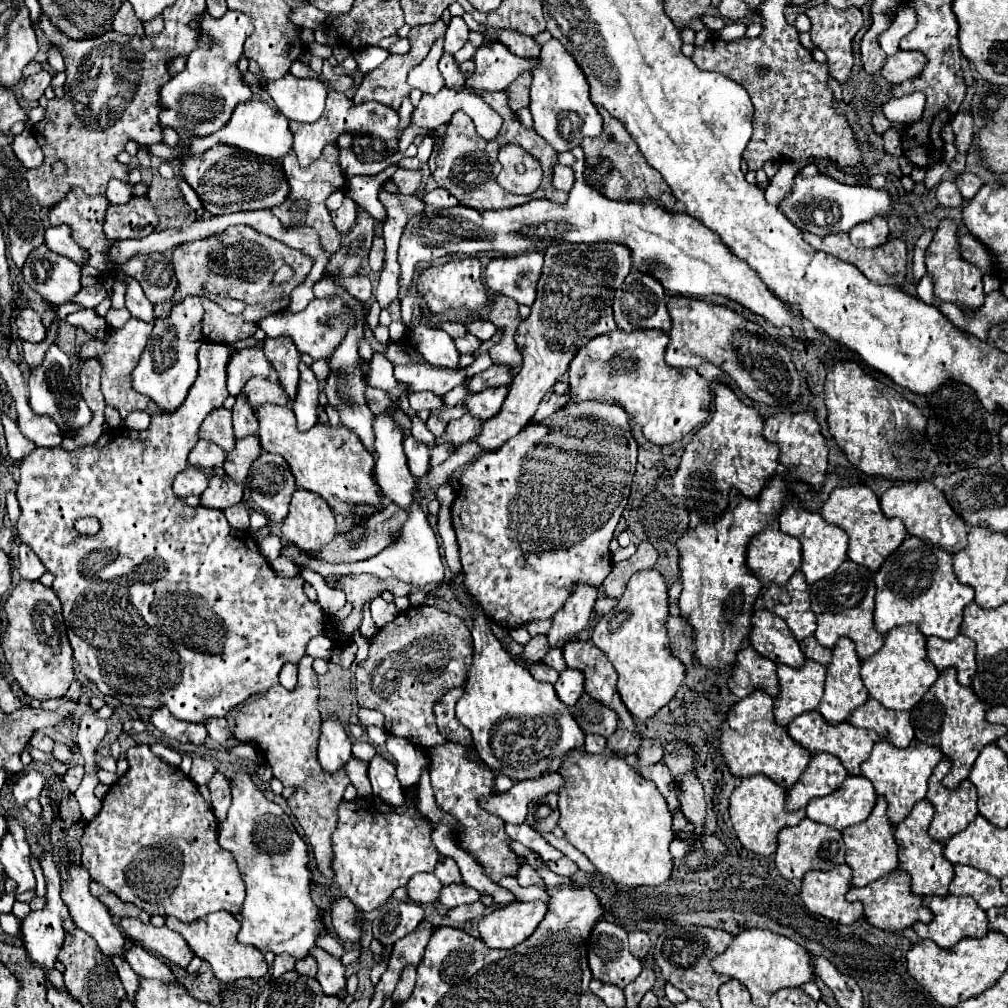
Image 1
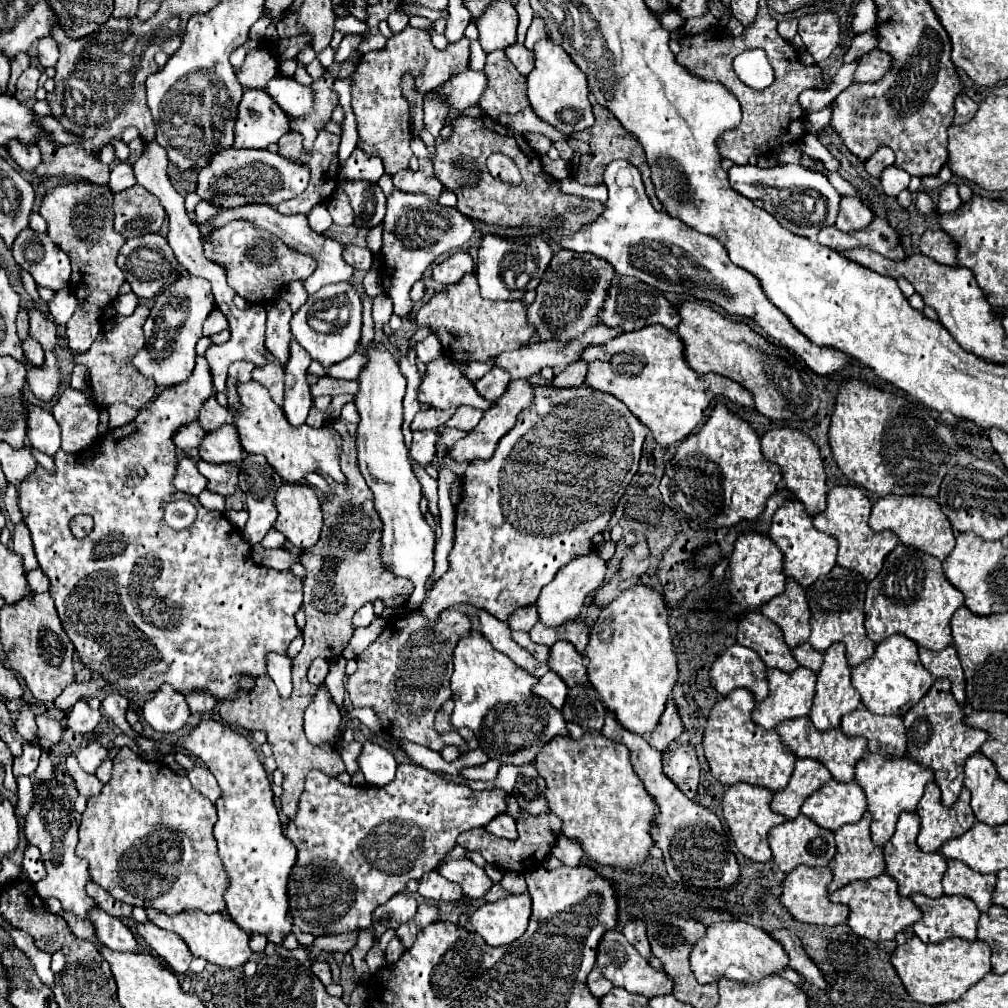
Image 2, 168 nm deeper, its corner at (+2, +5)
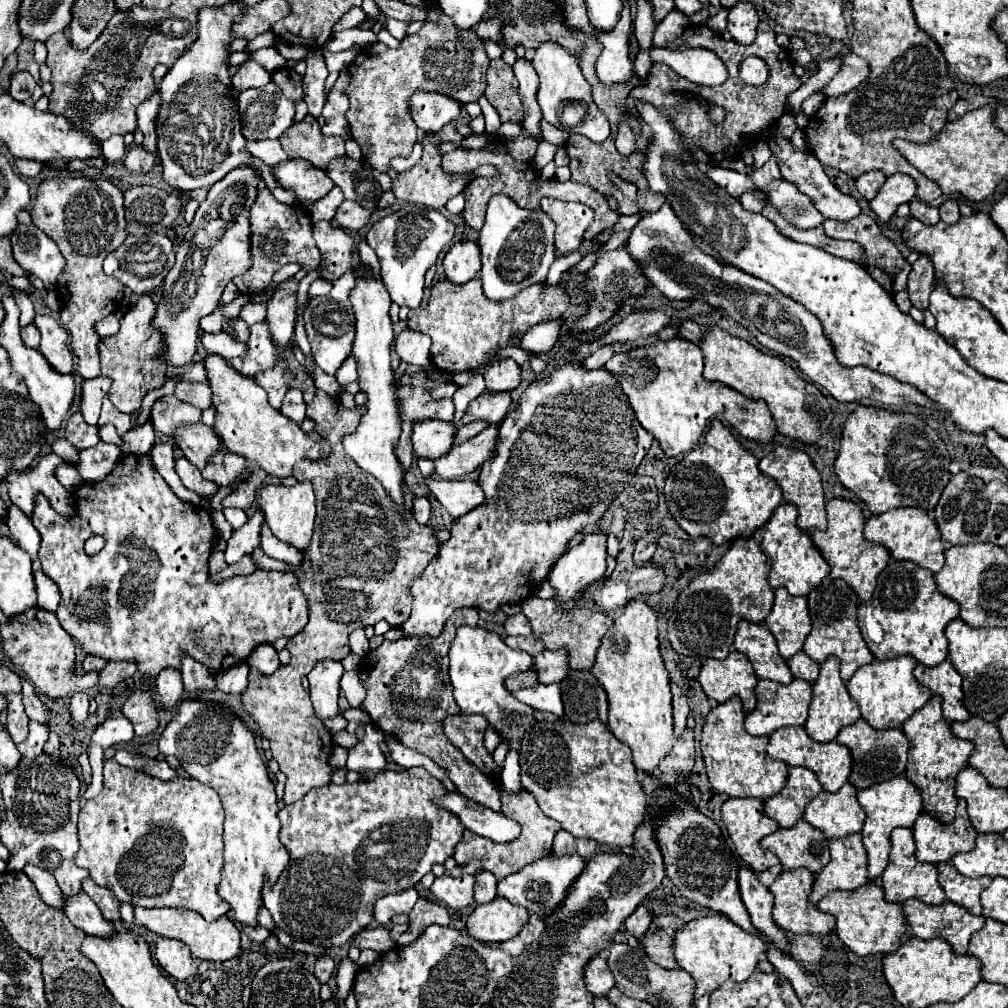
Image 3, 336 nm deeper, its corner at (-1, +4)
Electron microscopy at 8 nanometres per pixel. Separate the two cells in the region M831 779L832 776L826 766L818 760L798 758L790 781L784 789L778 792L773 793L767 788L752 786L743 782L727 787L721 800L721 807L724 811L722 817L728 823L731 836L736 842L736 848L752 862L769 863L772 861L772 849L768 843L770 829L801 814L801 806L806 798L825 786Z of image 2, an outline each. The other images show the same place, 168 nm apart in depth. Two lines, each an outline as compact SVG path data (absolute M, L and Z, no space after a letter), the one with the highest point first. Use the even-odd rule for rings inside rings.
M798 758L787 786L773 793L770 808L773 812L792 820L801 814L801 806L806 798L831 779L832 776L826 766L818 760Z
M740 782L727 787L721 800L721 807L724 811L722 817L728 823L731 836L736 842L736 848L752 862L769 863L772 861L773 854L768 843L768 834L770 829L775 828L778 824L783 824L787 820L785 816L773 812L770 808L772 797L773 792L770 792L767 788Z

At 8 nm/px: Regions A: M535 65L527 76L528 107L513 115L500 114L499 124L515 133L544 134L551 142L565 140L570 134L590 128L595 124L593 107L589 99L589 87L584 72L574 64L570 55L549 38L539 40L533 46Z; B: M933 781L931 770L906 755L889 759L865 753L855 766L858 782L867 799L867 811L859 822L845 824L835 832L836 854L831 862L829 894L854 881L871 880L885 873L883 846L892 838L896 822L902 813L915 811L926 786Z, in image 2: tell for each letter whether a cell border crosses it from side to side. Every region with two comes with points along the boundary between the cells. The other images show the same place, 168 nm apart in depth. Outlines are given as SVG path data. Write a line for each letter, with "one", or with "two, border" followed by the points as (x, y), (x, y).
A: two, border (529, 105), (539, 117), (567, 136)
B: two, border (868, 811), (872, 820), (869, 824), (870, 839), (882, 848)

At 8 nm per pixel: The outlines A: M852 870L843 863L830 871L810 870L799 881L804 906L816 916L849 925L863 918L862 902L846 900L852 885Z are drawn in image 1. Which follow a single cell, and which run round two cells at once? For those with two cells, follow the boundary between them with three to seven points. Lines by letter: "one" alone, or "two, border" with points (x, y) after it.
A: one

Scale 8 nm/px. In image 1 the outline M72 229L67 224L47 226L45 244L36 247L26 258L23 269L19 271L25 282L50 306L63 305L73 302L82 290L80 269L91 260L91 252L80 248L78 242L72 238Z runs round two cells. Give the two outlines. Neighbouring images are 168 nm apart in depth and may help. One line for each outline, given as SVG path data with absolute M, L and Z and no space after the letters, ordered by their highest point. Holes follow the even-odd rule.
M67 224L48 225L45 232L45 245L54 253L71 259L82 268L91 260L91 252L80 248L78 242L72 238L72 232Z
M42 244L28 255L19 273L35 293L50 306L57 306L73 302L82 290L80 269L71 259Z

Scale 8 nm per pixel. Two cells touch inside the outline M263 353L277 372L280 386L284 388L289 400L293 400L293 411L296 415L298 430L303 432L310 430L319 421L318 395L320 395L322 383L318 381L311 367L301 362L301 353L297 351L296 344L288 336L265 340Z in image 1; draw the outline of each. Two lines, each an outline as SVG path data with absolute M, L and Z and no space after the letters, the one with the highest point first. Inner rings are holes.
M288 336L269 338L265 340L263 353L277 372L280 386L289 400L293 400L298 392L301 362L301 353L297 351L296 344Z
M299 363L299 387L296 397L293 399L293 411L296 415L298 430L308 431L319 421L318 395L322 383L316 378L311 367L305 363Z

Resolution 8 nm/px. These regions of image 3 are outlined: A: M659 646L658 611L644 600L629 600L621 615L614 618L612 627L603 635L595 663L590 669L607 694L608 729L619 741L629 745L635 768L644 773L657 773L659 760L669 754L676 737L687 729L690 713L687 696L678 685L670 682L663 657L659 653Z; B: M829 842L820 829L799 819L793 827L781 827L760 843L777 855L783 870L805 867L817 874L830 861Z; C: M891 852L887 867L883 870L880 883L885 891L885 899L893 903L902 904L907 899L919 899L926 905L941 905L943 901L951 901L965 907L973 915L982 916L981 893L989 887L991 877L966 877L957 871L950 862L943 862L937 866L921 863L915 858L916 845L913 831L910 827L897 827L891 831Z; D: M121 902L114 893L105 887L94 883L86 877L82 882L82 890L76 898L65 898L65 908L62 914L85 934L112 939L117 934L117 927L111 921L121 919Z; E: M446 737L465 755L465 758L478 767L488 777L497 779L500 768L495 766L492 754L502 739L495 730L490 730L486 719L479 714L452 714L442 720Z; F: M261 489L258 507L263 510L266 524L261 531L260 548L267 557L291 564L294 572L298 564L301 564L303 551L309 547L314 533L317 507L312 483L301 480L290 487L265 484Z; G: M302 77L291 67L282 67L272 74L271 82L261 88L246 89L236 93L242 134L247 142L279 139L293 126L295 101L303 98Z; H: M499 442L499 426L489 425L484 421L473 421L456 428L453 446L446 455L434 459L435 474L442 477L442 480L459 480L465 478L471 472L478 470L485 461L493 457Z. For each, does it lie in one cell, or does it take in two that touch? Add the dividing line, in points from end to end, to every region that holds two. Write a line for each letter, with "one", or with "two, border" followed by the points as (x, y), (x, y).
A: two, border (670, 682), (672, 731), (675, 737)
B: one
C: two, border (936, 866), (937, 880), (945, 893), (946, 899)
D: two, border (81, 890), (96, 906), (110, 921)
E: two, border (489, 729), (483, 735), (483, 743), (485, 749), (491, 754)
F: two, border (266, 524), (276, 536), (293, 544), (302, 551)
G: two, border (272, 79), (281, 92), (294, 102)
H: two, border (489, 425), (463, 442), (454, 444)

